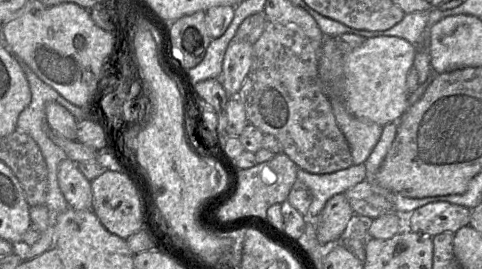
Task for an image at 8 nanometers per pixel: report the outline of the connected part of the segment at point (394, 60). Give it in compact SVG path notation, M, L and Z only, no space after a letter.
M396 36L367 38L362 46L344 54L344 102L356 117L380 126L397 123L409 107L407 74L418 48Z

